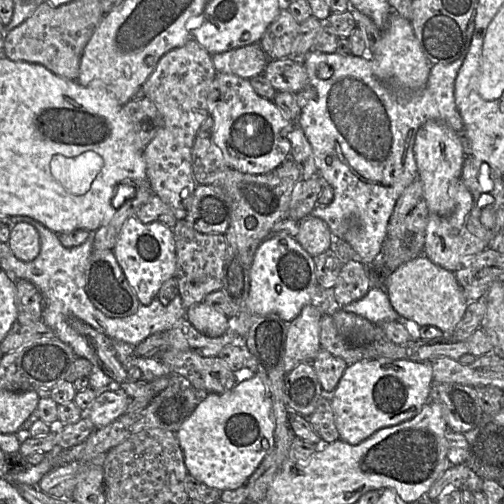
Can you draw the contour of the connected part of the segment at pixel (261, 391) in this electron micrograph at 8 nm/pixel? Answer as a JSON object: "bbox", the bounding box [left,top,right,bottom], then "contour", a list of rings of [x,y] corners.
{"bbox":[175,374,275,492],"contour":[[[255,374],[223,394],[209,393],[175,432],[188,474],[220,492],[247,483],[275,447],[275,417],[267,388]]]}

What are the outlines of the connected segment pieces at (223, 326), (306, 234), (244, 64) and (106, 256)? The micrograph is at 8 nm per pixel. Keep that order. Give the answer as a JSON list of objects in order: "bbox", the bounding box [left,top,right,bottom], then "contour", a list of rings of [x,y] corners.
[{"bbox":[185,302,228,337],"contour":[[[202,302],[188,308],[185,317],[198,332],[208,337],[220,337],[228,329],[228,318]]]},{"bbox":[295,214,332,257],"contour":[[[309,214],[300,220],[295,239],[310,256],[315,257],[330,249],[332,234],[322,219]]]},{"bbox":[212,44,269,80],"contour":[[[259,44],[212,55],[217,73],[235,75],[248,80],[262,75],[269,61]]]},{"bbox":[85,249,140,317],"contour":[[[113,249],[91,252],[86,267],[85,290],[94,306],[109,317],[130,316],[140,305]]]}]

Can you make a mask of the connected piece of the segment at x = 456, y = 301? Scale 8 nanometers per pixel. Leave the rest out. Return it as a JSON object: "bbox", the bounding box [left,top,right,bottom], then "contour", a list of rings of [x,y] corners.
{"bbox":[386,255,469,335],"contour":[[[419,255],[393,271],[386,293],[393,309],[401,317],[414,321],[420,327],[435,326],[444,335],[453,332],[469,304],[454,273],[437,266],[425,255]]]}

